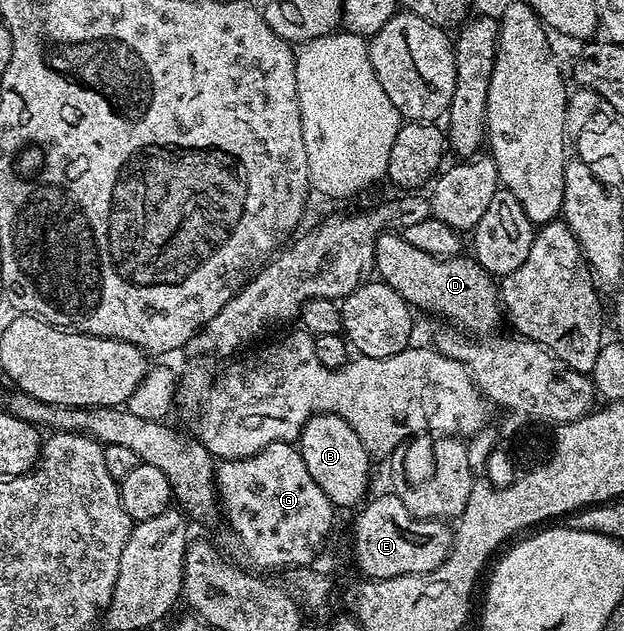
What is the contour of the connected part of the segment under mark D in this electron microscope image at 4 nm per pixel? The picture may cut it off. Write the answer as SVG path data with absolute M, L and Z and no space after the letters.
M383 232L375 242L374 270L377 277L400 292L411 307L418 309L419 306L430 314L439 314L467 335L493 335L498 321L503 321L499 283L473 257L437 258L408 244L401 233Z

